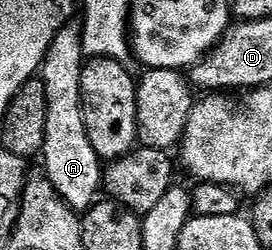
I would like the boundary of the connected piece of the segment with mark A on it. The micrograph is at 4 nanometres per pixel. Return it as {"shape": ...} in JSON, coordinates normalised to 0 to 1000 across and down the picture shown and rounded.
{"shape":[[[279,92],[232,100],[162,228],[154,320],[169,348],[176,444],[154,648],[162,644],[158,688],[176,728],[202,748],[235,808],[261,836],[320,844],[371,784],[386,680],[368,624],[346,604],[346,588],[331,588],[331,556],[316,540],[301,444],[301,284],[316,232],[294,120],[298,104]]]}

